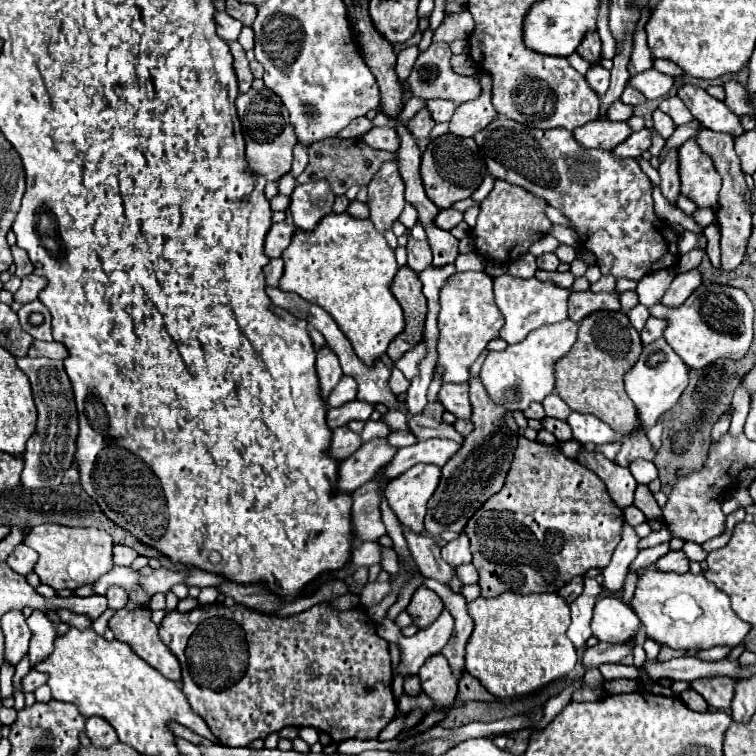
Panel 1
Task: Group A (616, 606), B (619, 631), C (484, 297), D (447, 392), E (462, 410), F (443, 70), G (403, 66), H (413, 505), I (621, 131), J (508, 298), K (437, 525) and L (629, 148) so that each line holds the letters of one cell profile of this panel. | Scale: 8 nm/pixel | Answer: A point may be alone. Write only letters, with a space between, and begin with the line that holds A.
A B
C
D E
F
G
H
I
J
K
L

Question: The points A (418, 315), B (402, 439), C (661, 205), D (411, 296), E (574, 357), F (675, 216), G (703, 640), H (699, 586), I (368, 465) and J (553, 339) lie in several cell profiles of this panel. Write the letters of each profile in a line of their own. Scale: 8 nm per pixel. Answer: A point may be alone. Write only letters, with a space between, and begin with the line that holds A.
A D
B
C F
E
G H
I
J

